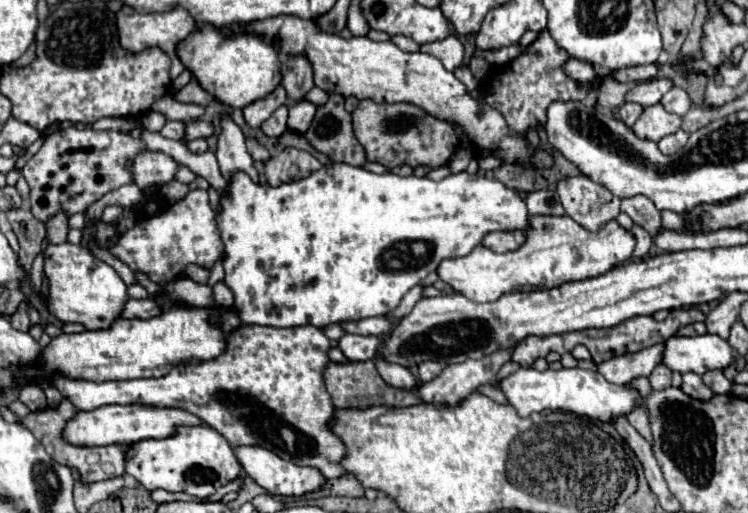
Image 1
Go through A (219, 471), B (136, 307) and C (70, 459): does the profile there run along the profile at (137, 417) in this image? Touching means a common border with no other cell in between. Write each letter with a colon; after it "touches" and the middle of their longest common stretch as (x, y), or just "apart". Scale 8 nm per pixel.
A: touches (170, 435)
B: apart
C: touches (88, 445)

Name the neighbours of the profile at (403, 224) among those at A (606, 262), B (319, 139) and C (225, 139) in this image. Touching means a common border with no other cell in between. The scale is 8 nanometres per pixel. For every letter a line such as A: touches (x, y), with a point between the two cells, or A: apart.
A: touches (457, 257)
B: touches (347, 163)
C: touches (245, 173)

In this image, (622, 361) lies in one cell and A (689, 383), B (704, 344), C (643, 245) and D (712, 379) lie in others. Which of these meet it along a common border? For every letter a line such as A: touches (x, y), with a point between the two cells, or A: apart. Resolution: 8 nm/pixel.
A: apart
B: touches (663, 351)
C: apart
D: apart

